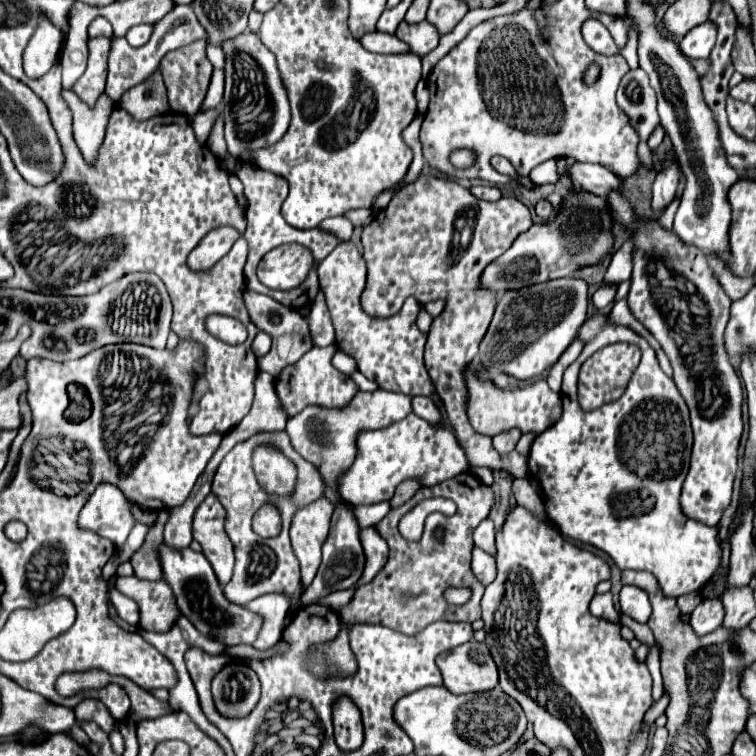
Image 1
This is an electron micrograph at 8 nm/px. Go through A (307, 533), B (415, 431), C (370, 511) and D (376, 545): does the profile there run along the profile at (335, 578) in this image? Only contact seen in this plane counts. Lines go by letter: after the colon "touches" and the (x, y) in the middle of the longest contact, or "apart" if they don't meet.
A: touches (322, 545)
B: touches (346, 502)
C: touches (355, 517)
D: touches (364, 554)

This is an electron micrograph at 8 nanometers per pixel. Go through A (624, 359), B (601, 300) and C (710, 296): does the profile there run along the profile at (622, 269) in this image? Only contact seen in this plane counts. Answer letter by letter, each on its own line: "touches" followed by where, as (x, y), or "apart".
A: apart
B: touches (611, 282)
C: touches (632, 256)

